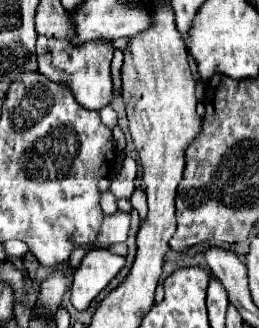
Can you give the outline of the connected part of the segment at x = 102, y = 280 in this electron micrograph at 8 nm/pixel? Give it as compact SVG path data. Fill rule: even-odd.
M91 250L83 258L83 264L75 272L71 286L71 304L75 310L85 310L91 300L115 278L123 268L125 258L109 250Z

